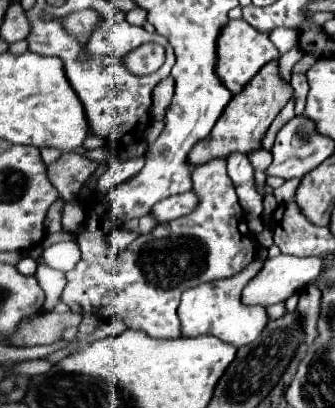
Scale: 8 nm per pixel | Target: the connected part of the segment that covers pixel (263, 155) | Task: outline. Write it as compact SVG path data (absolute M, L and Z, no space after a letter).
M260 148L259 150L255 150L247 154L247 157L254 169L256 188L262 196L265 196L266 192L264 185L267 178L265 171L273 161L272 154L267 150Z

